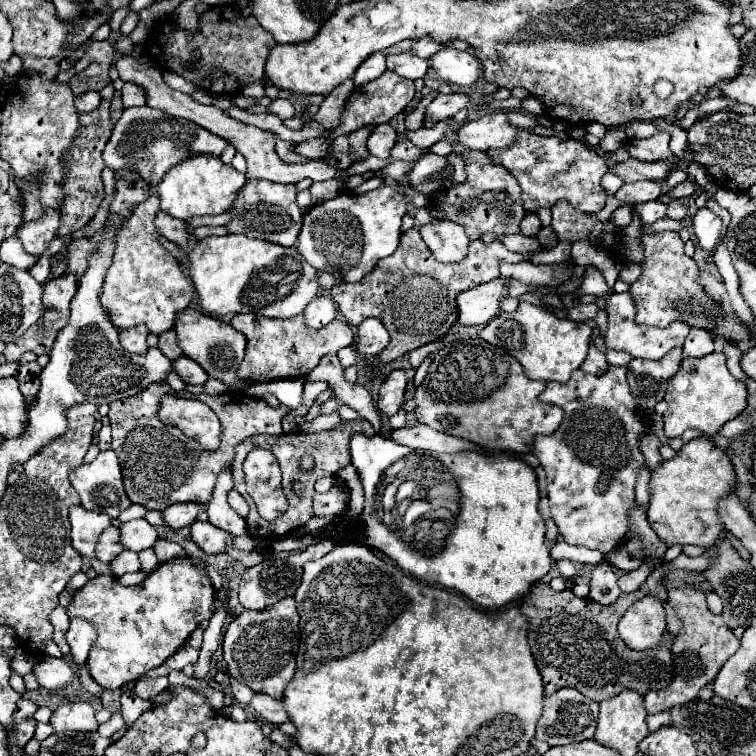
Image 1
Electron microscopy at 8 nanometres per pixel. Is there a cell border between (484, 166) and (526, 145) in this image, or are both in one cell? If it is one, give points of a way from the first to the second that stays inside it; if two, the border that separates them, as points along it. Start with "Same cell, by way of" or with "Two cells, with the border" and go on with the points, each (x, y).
Two cells, with the border (488, 152), (488, 155), (496, 163), (508, 169), (516, 178), (516, 181), (518, 181), (523, 206), (527, 212)

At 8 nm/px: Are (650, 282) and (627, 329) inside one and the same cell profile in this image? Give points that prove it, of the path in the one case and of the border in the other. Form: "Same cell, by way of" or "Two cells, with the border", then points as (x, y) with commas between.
Two cells, with the border (629, 292), (636, 308), (634, 321), (638, 325), (667, 329), (673, 322), (679, 321), (684, 322), (691, 328)

